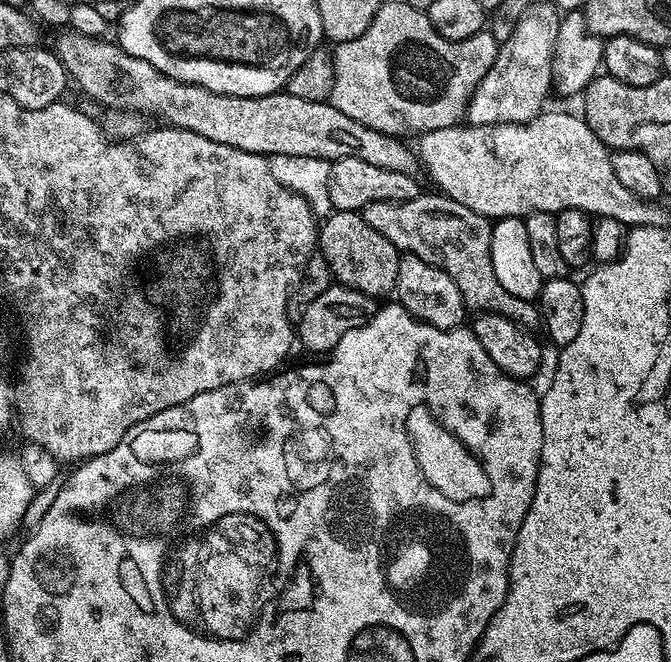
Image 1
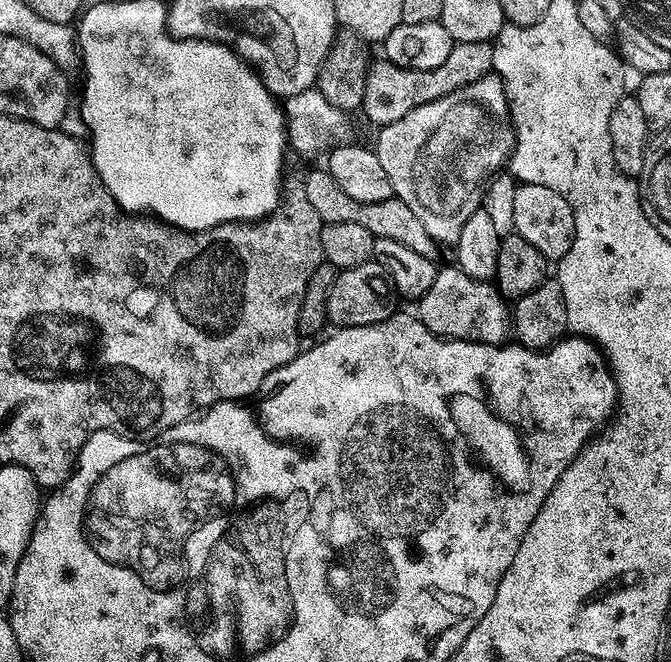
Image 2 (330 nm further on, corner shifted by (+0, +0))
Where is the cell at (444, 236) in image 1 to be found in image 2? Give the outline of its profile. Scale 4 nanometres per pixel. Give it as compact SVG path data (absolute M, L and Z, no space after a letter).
M326 170L310 173L302 180L302 187L306 190L310 206L318 210L324 224L358 222L358 226L366 226L366 230L370 230L370 234L376 238L394 238L394 242L402 242L410 246L410 250L425 251L426 237L422 222L416 217L414 210L410 210L410 206L406 206L401 200L393 198L373 204L360 204L354 198L350 198L350 194L346 194L346 190L342 190Z

